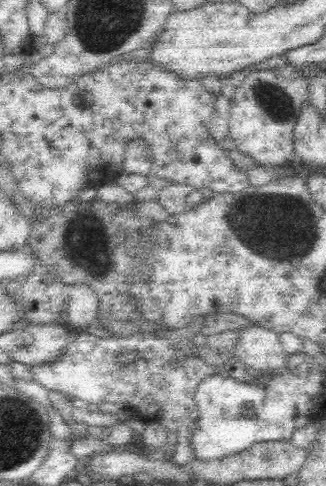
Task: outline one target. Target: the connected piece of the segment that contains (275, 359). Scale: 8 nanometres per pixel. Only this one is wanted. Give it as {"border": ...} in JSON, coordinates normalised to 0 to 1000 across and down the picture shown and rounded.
{"border":[[[785,667],[724,675],[718,683],[730,687],[730,698],[702,730],[794,765],[871,763],[883,730],[853,700],[856,687]]]}

